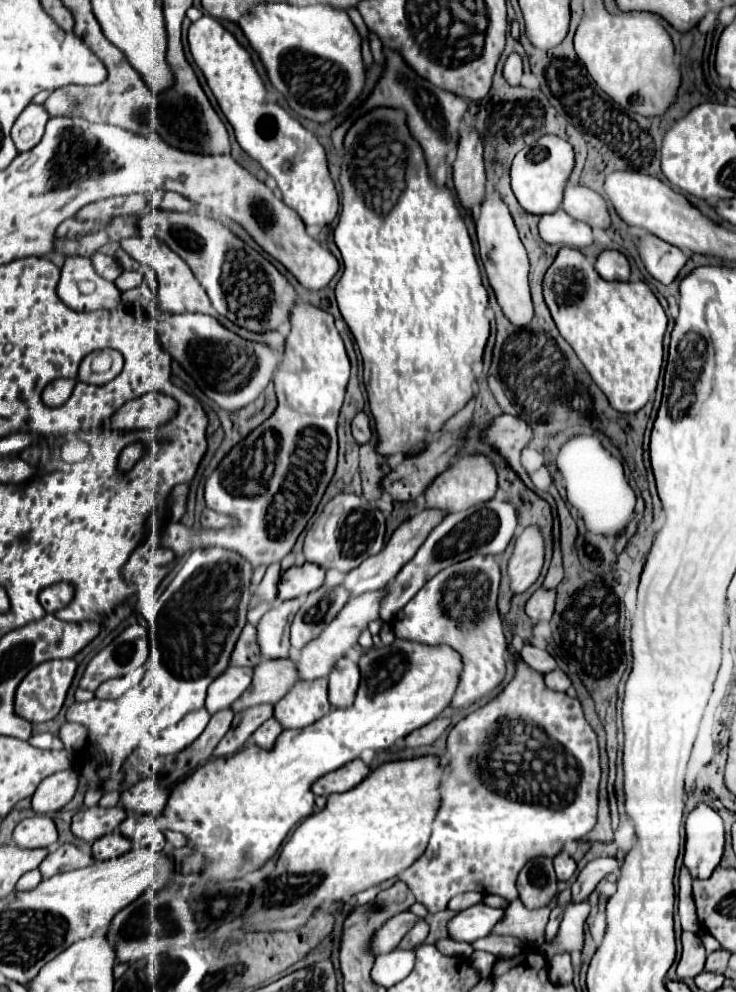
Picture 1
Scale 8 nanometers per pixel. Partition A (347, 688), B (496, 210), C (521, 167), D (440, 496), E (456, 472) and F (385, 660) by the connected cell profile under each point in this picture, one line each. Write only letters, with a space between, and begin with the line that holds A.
A
B
C
D E
F

